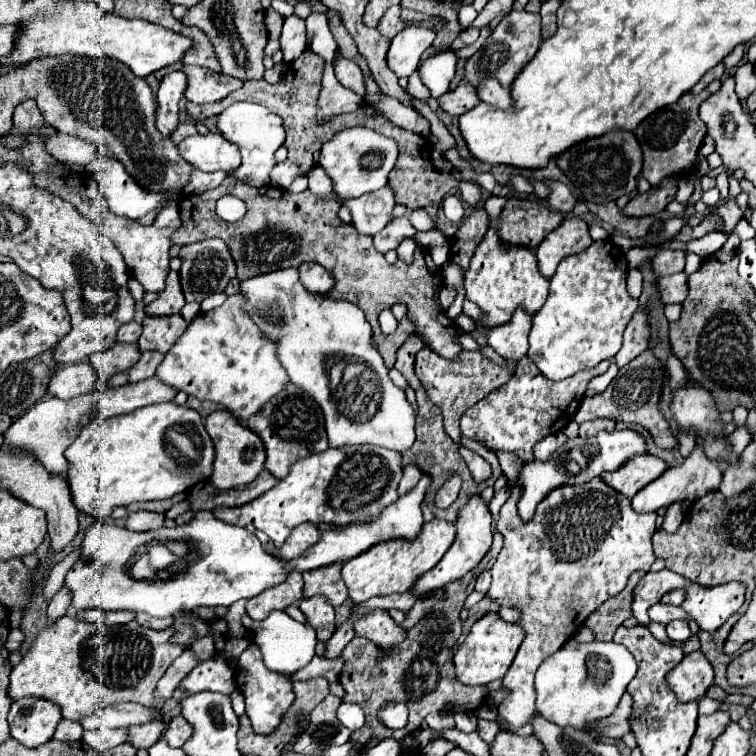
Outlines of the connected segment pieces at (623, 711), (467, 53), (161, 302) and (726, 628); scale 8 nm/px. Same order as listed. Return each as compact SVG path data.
M628 692L622 696L618 708L614 710L614 714L610 714L608 718L602 718L590 726L586 726L584 730L598 730L600 738L622 738L624 734L630 732L630 696Z
M482 28L482 34L480 34L478 40L472 44L454 51L459 58L469 59L474 53L476 53L486 42L486 38L490 36L490 28Z
M170 272L166 278L166 288L160 292L160 298L146 306L148 316L172 316L178 314L184 306L182 290L178 286L178 272Z
M728 620L722 624L722 628L718 628L714 634L706 634L702 632L700 634L700 642L702 642L702 654L708 658L708 662L712 664L714 672L716 672L716 686L724 688L726 692L736 692L736 688L732 684L728 684L726 680L726 666L730 664L730 660L737 656L737 653L734 656L728 656L722 652L724 648L724 642L730 634L730 628L734 626L736 620Z

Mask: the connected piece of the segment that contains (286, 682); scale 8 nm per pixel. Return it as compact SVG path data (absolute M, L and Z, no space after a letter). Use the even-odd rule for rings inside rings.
M250 646L250 650L244 650L244 654L238 658L236 680L238 680L238 690L244 694L244 700L246 700L246 716L250 718L252 730L262 736L272 734L280 726L282 716L288 712L288 708L296 698L290 676L268 670L264 666L262 652L258 650L258 646Z

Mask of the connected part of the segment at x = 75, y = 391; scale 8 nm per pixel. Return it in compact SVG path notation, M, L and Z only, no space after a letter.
M88 362L70 364L70 366L58 368L52 374L52 378L48 382L48 394L54 398L66 400L66 398L74 398L74 396L92 392L96 382L98 382L98 378Z

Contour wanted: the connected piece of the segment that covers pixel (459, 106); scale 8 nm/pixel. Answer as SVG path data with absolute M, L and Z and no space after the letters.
M462 80L456 90L448 90L444 96L440 96L438 104L446 114L460 116L460 114L472 110L474 106L478 106L480 100L476 96L476 88L470 86L466 80Z

